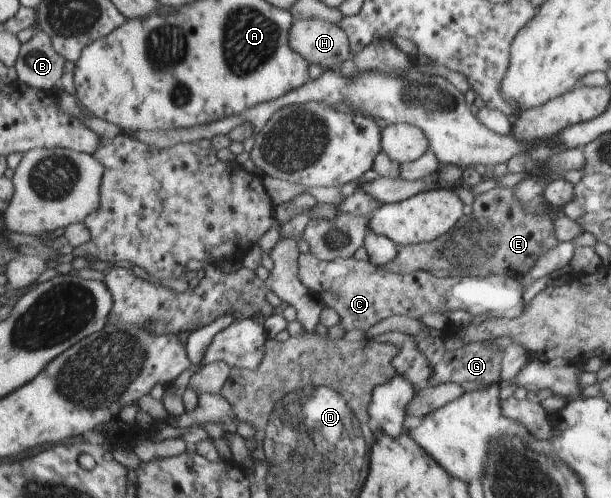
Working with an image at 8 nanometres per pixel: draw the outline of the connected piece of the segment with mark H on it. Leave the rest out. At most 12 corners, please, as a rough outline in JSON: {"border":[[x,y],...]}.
{"border":[[295,20],[290,47],[336,70],[352,55],[345,30]]}

